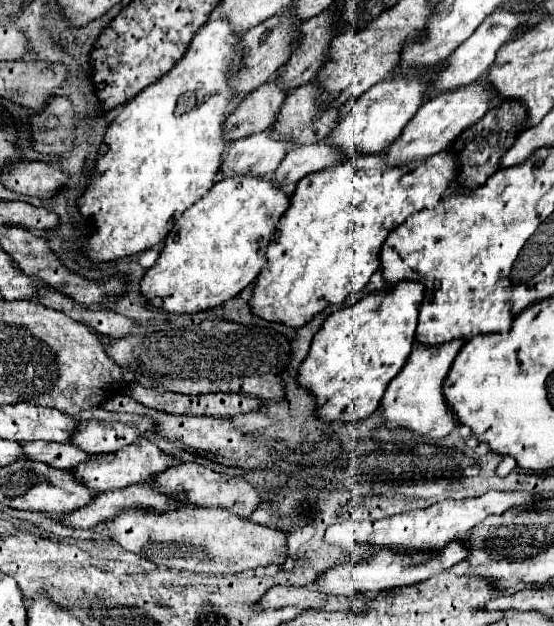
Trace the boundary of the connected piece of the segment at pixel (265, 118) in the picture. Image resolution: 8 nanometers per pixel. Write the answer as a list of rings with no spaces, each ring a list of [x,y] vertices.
[[[278,80],[262,84],[256,92],[244,98],[226,118],[222,138],[226,142],[234,142],[266,130],[274,122],[284,98],[286,92],[280,88]]]

